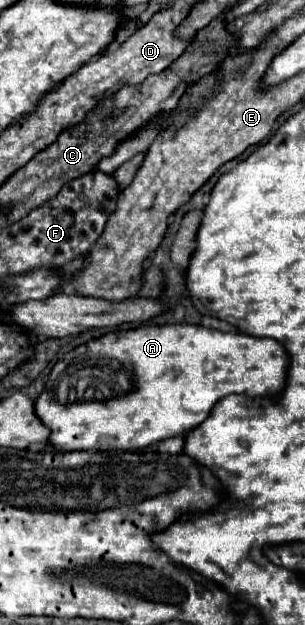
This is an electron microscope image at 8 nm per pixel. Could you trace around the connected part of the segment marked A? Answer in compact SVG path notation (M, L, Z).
M147 324L131 330L107 332L71 350L65 360L53 366L47 390L39 394L35 410L39 420L51 430L51 442L59 452L135 450L191 432L209 416L211 408L229 394L245 394L249 398L279 394L285 388L287 368L289 354L285 346L273 338L221 332L199 324Z

